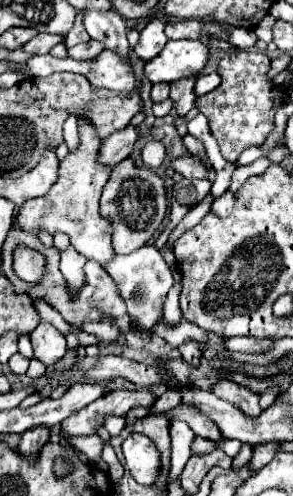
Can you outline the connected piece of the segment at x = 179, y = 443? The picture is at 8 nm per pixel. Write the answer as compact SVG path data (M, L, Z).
M170 421L170 435L172 435L172 469L170 469L170 479L176 479L186 461L190 459L192 451L190 445L194 441L194 431L188 427L184 421Z

